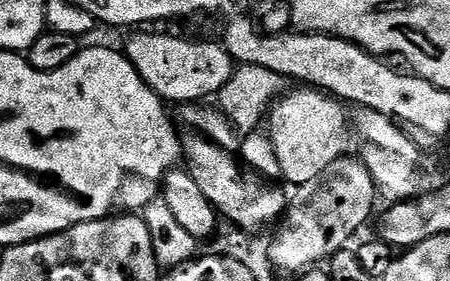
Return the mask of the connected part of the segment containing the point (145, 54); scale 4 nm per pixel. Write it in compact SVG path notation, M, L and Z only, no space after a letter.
M153 30L134 31L123 50L145 84L162 100L171 104L195 104L207 96L216 96L230 81L235 61L224 45L149 31Z

